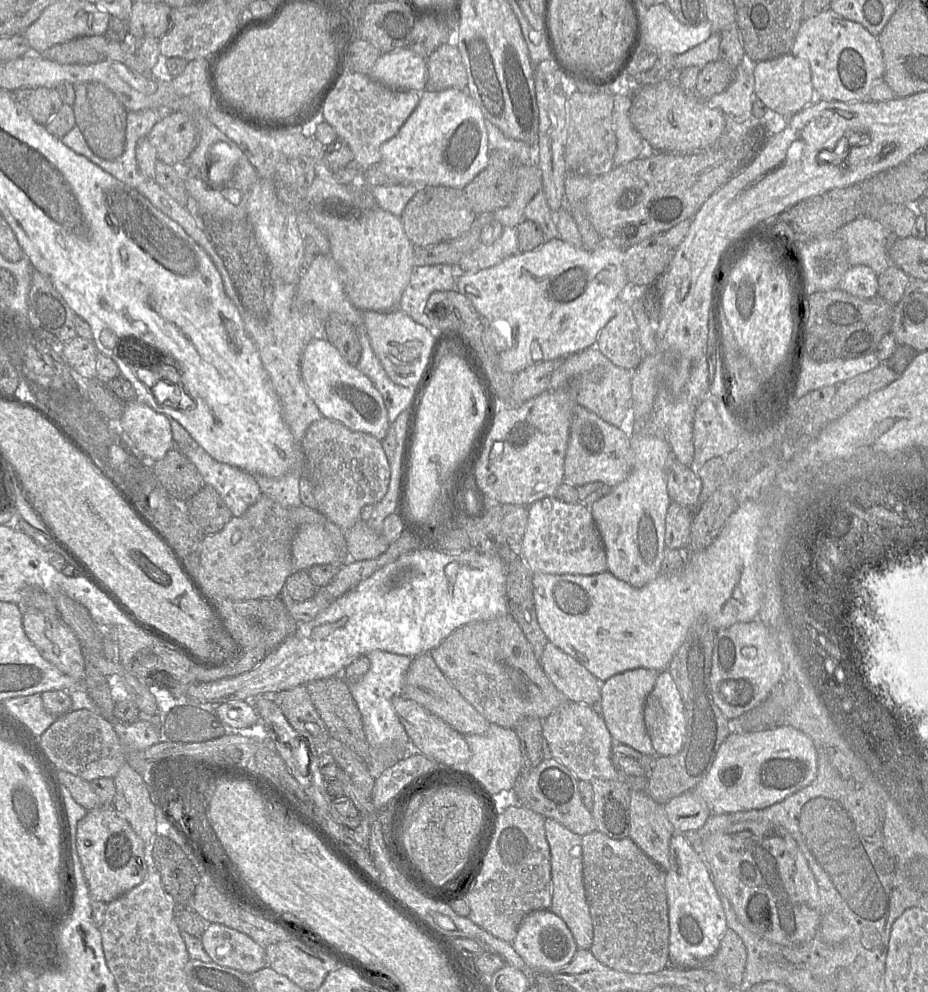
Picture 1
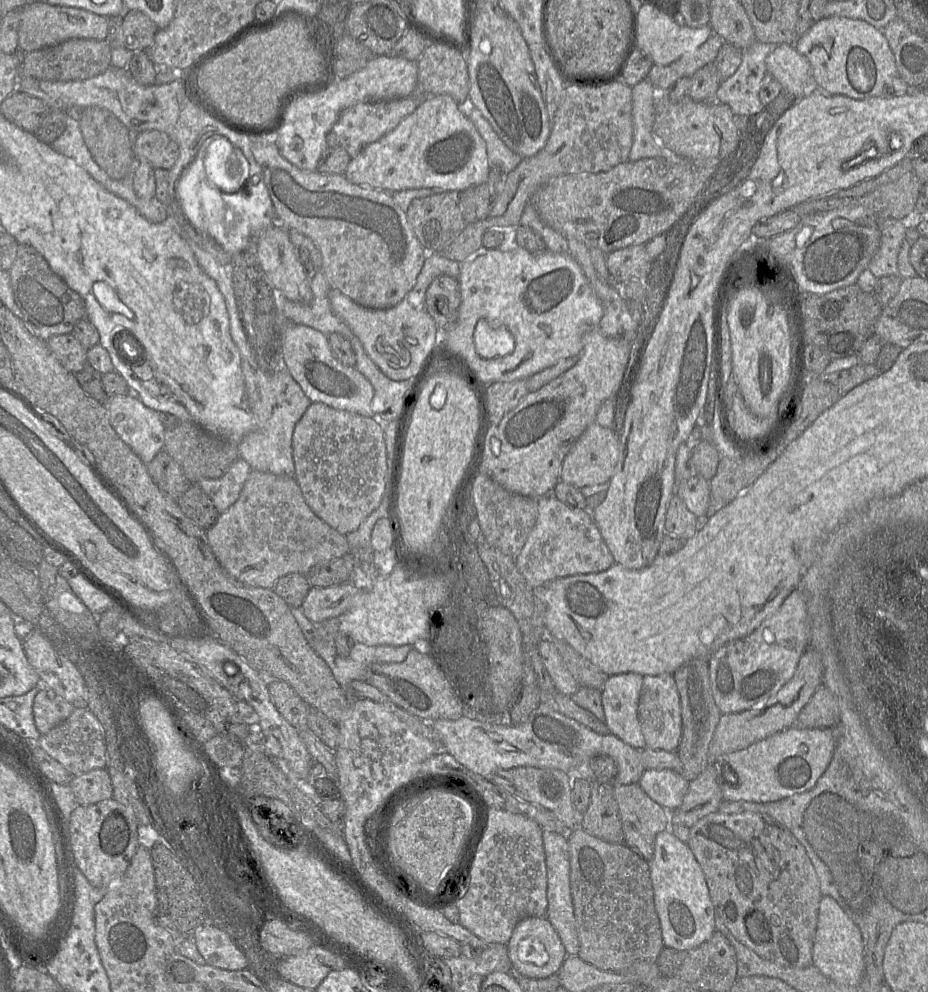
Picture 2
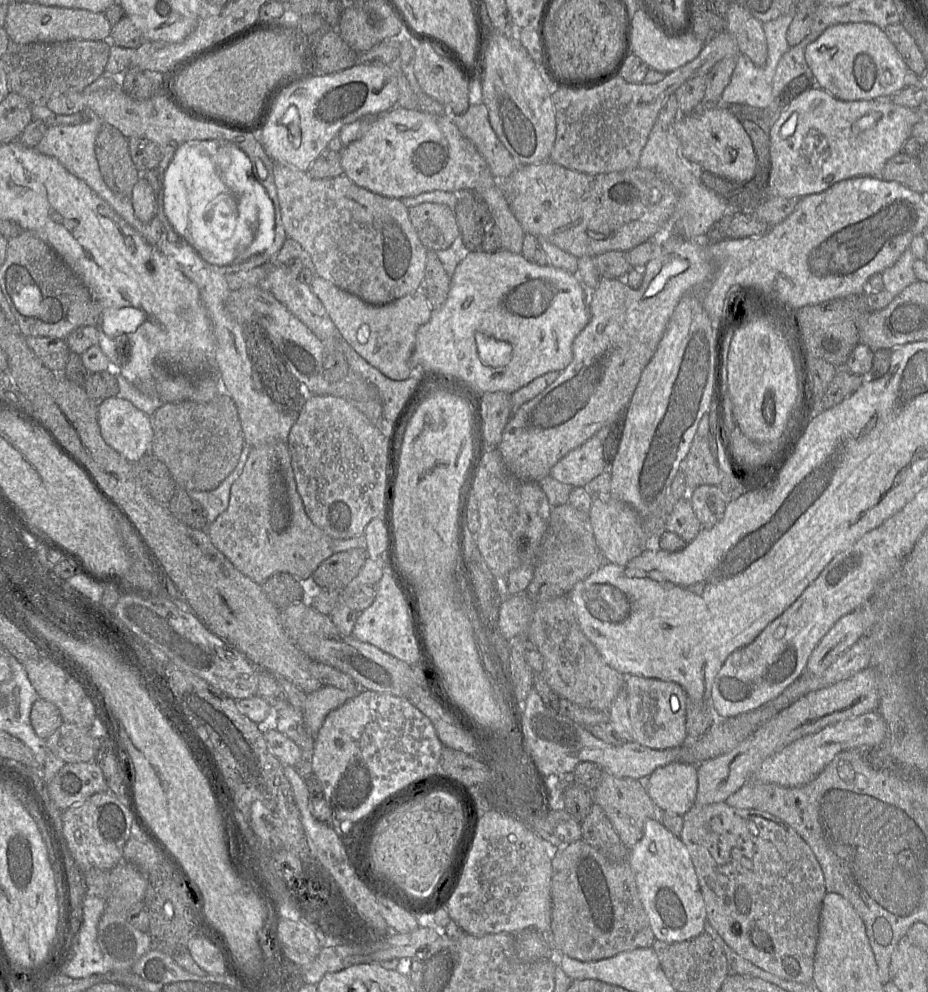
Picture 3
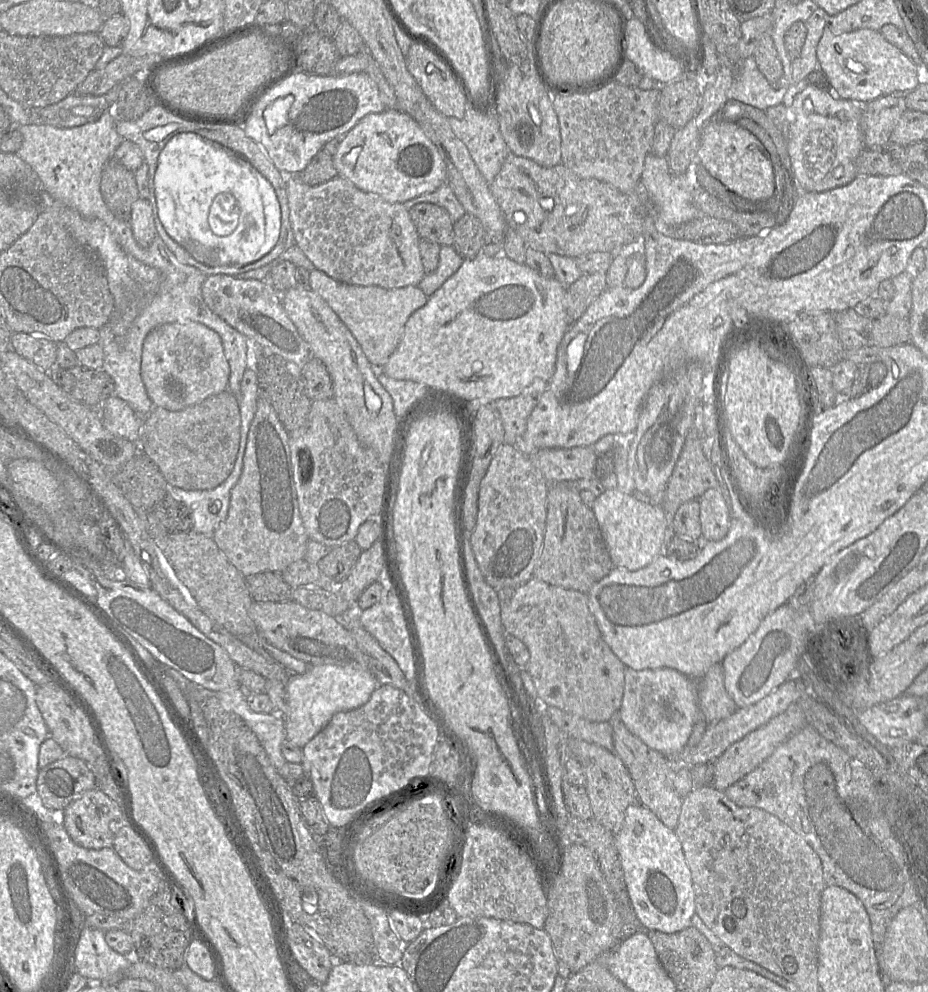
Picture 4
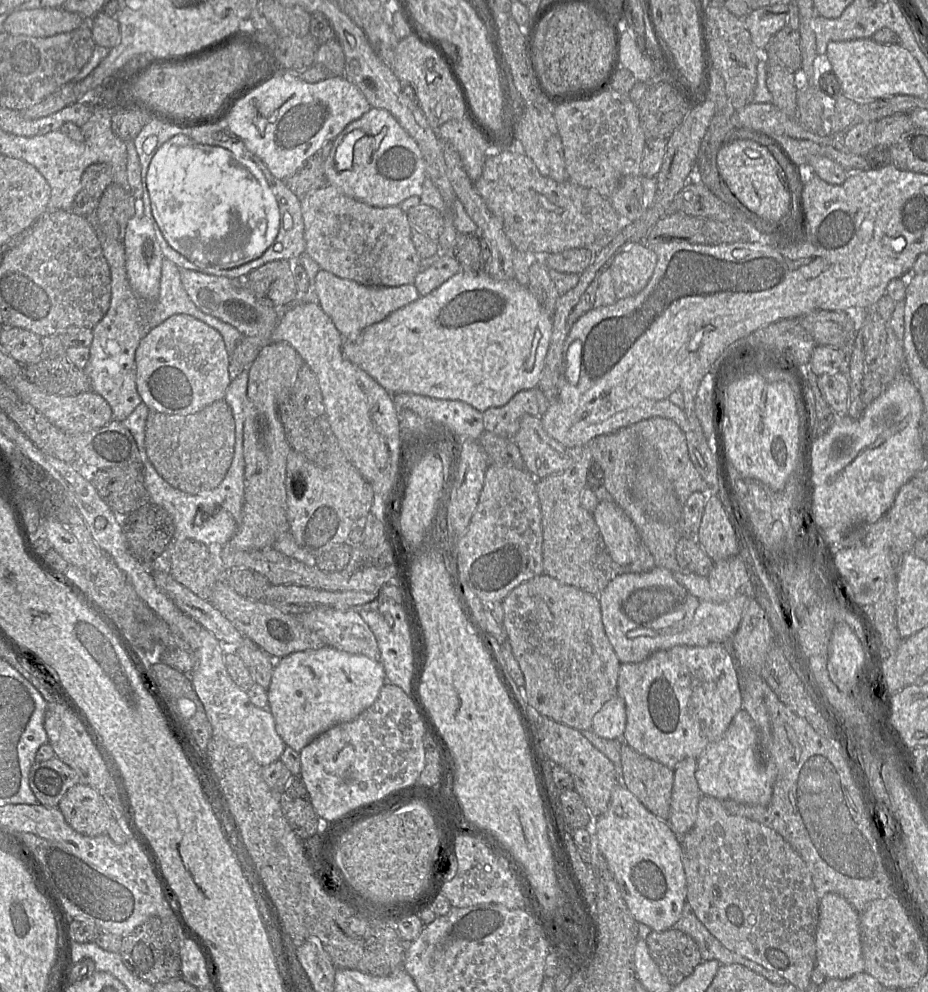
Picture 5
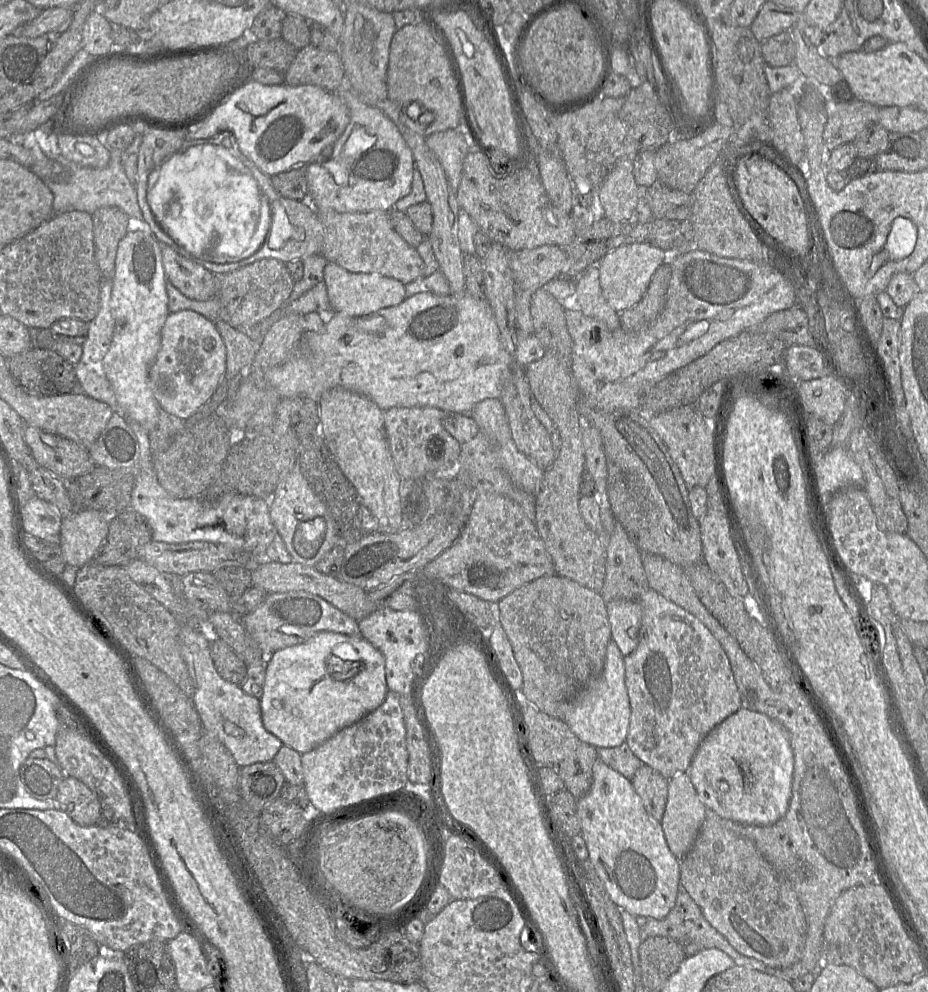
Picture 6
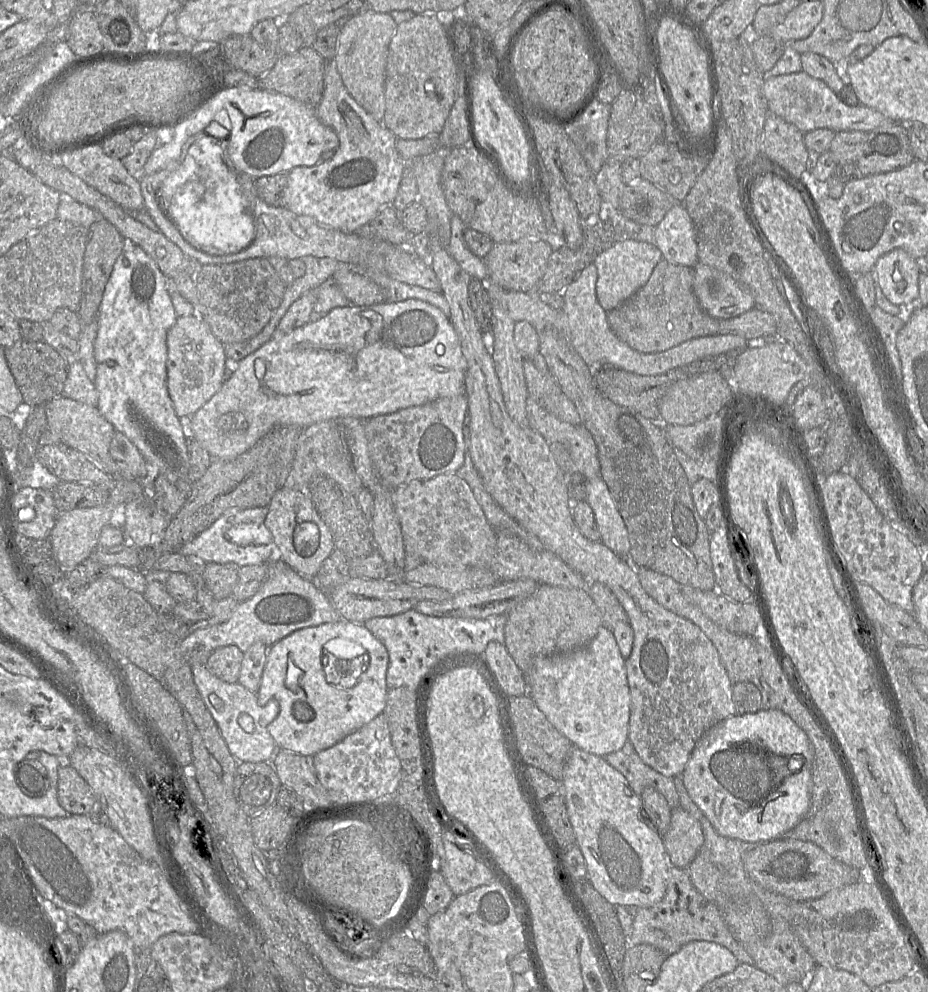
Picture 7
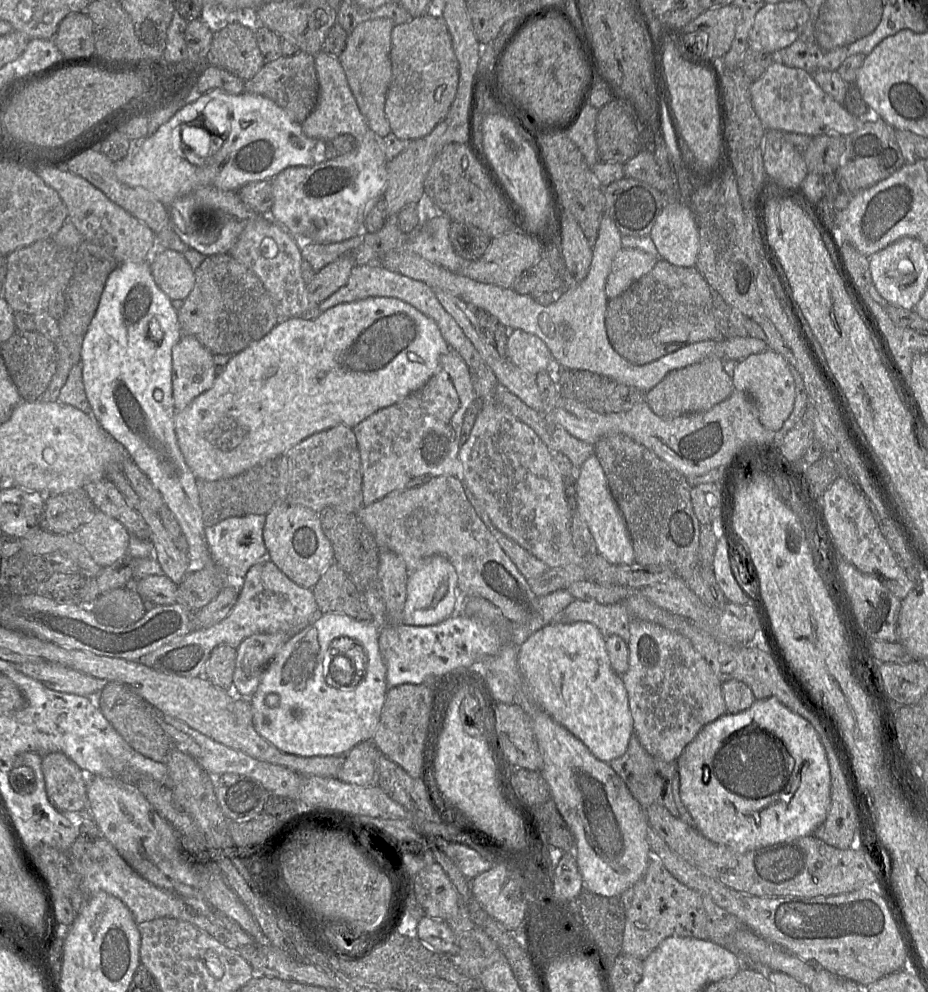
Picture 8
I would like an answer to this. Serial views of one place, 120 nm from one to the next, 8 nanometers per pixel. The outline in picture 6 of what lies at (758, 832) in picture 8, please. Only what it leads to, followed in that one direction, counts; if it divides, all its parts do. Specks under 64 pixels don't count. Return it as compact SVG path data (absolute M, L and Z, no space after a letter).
M741 707L703 739L687 773L701 802L719 817L766 826L780 820L788 810L793 770L787 730L765 714Z

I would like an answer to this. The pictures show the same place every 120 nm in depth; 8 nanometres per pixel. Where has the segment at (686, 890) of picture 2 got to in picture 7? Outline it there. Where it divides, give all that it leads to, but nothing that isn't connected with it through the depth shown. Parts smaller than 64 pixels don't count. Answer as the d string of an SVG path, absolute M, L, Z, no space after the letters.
M573 747L561 780L569 820L587 865L587 879L610 904L651 907L665 895L670 867L660 834L645 817L642 800L601 756Z

